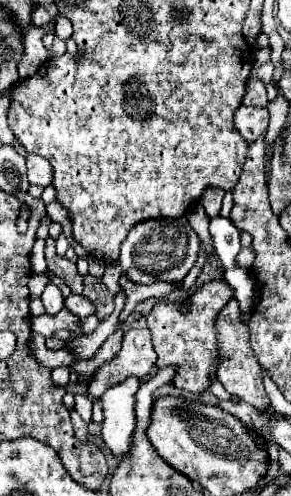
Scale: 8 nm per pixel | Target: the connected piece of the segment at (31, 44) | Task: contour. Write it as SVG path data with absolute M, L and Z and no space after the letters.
M53 23L45 25L45 29L39 29L39 27L31 27L25 35L23 35L23 57L21 61L17 63L17 69L19 69L19 77L21 79L27 79L31 77L39 65L49 57L47 49L43 47L43 33L49 31L53 27Z

